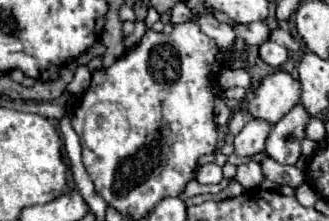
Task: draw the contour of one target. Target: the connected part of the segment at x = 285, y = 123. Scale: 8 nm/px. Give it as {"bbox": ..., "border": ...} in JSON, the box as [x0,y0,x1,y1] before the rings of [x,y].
{"bbox":[266,104,310,164],"border":[[[296,104],[268,134],[266,154],[278,164],[296,164],[300,156],[300,142],[306,136],[304,128],[310,122],[306,110]]]}

